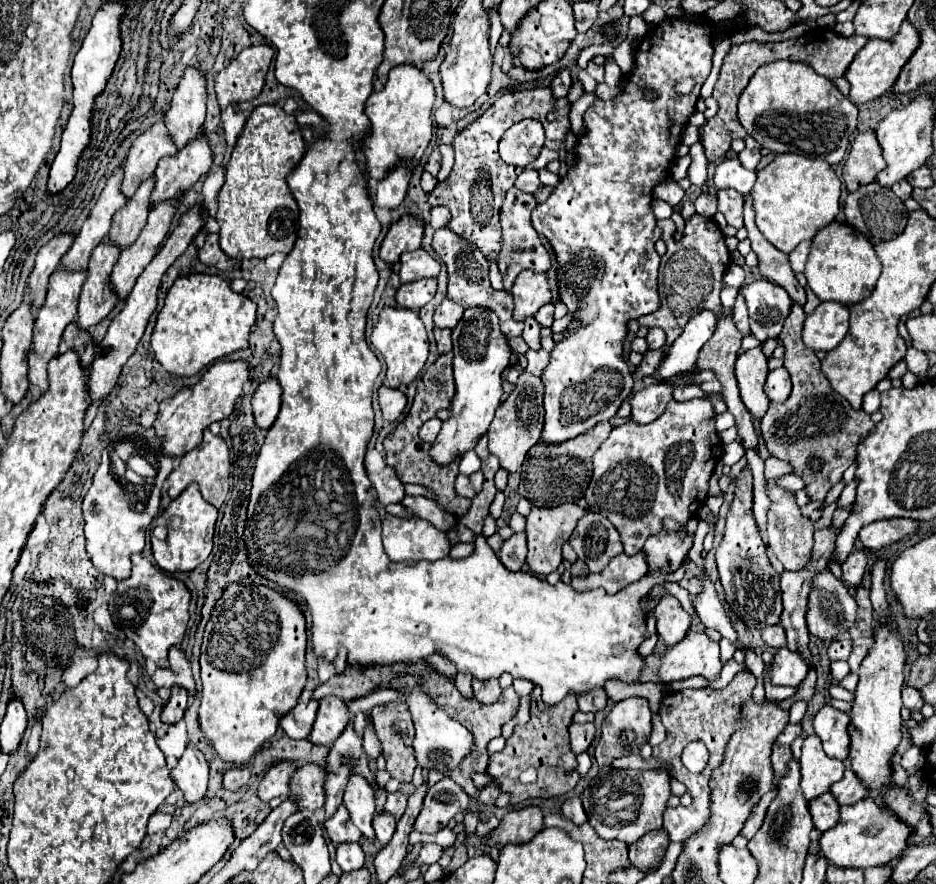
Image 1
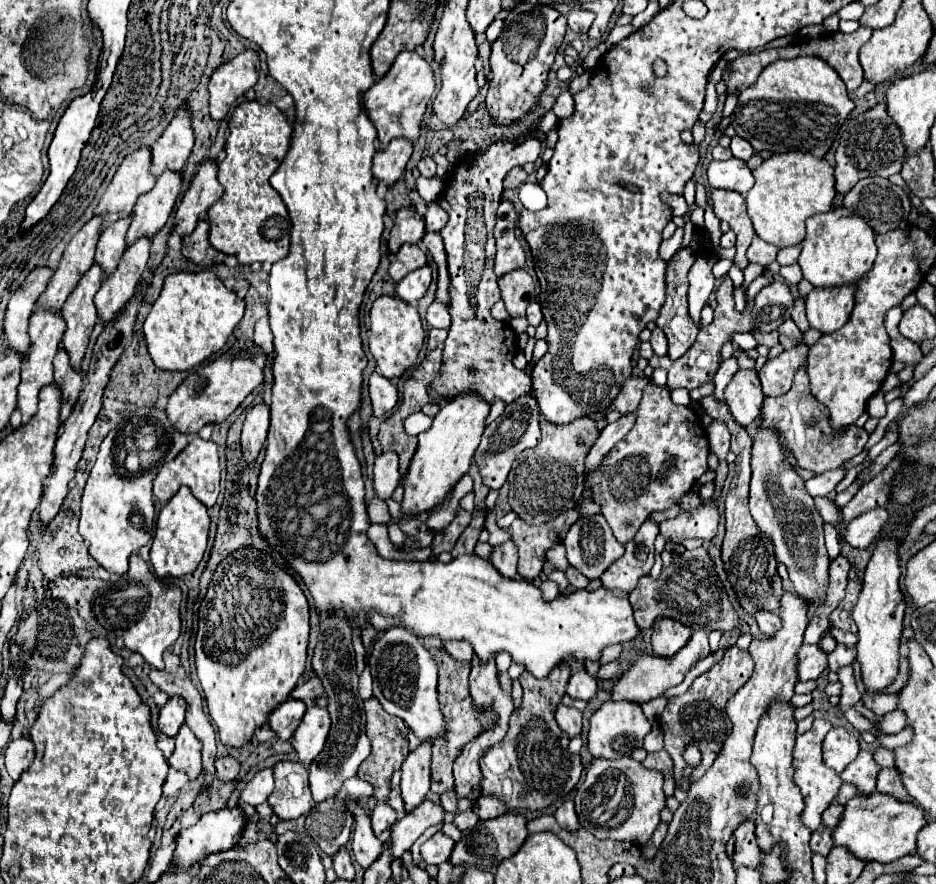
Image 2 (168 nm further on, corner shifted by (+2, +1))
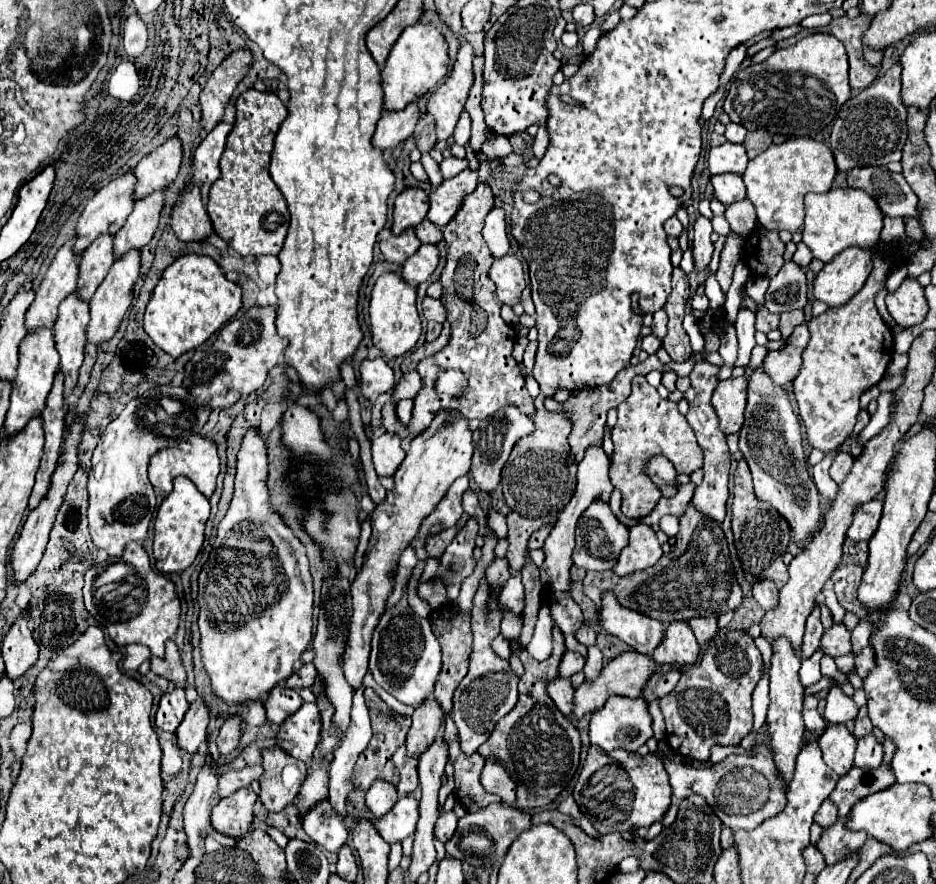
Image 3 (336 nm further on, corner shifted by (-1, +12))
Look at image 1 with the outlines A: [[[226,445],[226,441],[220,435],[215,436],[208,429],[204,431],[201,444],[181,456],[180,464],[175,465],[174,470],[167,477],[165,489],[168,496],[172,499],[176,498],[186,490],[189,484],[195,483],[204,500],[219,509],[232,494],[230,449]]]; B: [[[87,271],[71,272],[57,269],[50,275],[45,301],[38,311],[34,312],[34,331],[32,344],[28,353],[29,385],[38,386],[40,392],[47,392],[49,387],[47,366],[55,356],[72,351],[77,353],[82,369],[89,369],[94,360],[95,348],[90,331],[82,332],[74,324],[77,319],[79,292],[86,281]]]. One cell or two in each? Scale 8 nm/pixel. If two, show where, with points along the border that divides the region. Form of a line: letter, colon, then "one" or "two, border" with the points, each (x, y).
A: one
B: two, border (73, 324), (69, 324), (63, 330), (58, 344), (58, 354)

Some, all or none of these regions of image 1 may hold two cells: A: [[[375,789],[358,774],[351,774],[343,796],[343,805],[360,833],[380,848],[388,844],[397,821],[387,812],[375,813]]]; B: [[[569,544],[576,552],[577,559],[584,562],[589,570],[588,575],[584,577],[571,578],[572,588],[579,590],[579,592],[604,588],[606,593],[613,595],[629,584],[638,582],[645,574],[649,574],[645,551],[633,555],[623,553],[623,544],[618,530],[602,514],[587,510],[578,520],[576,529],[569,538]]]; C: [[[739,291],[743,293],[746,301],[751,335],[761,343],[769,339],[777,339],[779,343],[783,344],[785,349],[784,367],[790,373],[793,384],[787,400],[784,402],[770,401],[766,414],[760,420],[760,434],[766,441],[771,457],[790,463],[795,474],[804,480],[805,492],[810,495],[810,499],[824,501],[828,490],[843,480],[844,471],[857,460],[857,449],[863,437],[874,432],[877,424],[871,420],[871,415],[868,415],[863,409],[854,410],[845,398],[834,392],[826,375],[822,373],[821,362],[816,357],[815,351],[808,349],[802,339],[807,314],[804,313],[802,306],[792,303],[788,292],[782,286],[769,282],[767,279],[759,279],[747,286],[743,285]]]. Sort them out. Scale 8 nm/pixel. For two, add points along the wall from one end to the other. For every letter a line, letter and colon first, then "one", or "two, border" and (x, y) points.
A: two, border (375, 813), (372, 819), (372, 827), (376, 843)
B: two, border (622, 553), (618, 553), (600, 571), (589, 573)
C: two, border (793, 304), (782, 324), (782, 329), (776, 336), (777, 338)

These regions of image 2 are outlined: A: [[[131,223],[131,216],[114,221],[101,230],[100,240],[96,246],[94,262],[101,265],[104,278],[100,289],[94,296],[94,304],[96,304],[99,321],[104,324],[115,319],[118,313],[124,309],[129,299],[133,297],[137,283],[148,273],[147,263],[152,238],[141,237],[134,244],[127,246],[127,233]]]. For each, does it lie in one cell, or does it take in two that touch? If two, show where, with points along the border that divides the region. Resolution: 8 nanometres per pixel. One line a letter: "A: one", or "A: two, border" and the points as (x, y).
A: two, border (127, 246), (119, 258), (117, 266), (104, 277)

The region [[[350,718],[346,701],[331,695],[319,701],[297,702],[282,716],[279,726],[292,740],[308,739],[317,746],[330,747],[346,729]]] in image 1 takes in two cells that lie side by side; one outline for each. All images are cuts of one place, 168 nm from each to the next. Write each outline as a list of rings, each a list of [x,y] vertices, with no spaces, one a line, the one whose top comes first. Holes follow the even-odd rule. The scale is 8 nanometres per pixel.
[[[325,696],[319,700],[316,721],[307,739],[317,746],[331,746],[346,729],[351,714],[345,700],[337,696]]]
[[[314,699],[308,700],[308,702],[297,702],[296,706],[280,719],[280,728],[292,740],[307,739],[316,721],[318,707],[319,701]]]

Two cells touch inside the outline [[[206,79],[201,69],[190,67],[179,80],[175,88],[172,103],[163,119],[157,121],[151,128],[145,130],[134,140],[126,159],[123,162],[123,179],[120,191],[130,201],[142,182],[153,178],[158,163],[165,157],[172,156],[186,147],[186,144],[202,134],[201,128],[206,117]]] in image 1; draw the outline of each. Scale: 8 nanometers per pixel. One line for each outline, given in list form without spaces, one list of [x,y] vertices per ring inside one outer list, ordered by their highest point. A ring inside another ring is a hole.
[[[190,67],[175,88],[172,103],[163,117],[168,136],[177,151],[202,134],[206,117],[206,79],[201,69]]]
[[[163,119],[145,130],[134,140],[123,162],[123,179],[120,191],[130,201],[142,182],[153,178],[158,163],[177,152]]]

